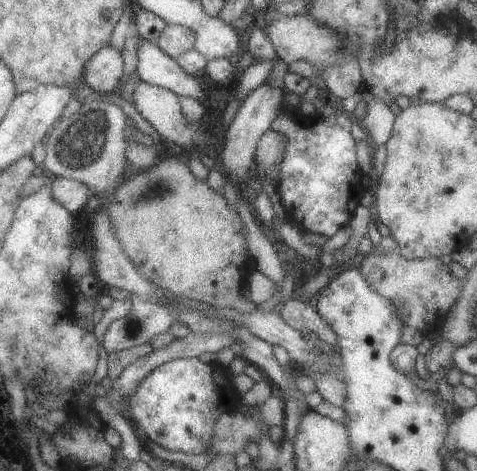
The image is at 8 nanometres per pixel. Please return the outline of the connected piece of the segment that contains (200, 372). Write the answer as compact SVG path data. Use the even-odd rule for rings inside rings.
M198 357L168 360L152 370L131 395L127 410L131 416L129 421L163 448L187 454L205 452L215 421L239 403L239 393L231 377L229 369L217 362L205 364Z

